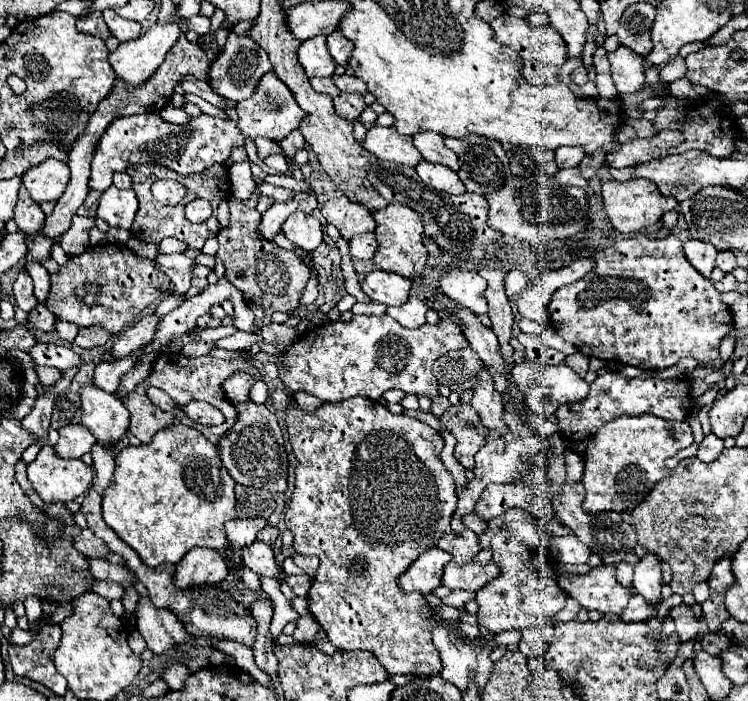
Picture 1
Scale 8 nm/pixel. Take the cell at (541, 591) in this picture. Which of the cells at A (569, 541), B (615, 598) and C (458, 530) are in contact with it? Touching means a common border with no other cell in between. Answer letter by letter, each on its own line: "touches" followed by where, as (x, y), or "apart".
A: touches (551, 553)
B: touches (560, 586)
C: touches (478, 542)

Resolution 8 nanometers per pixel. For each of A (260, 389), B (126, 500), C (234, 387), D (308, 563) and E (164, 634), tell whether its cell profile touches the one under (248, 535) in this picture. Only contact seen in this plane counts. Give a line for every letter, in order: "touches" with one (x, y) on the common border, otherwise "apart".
A: apart
B: touches (226, 535)
C: apart
D: apart
E: apart

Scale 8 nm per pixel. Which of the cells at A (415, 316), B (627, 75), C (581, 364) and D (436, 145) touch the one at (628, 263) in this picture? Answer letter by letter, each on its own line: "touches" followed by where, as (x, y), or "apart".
A: apart
B: apart
C: touches (583, 353)
D: apart

